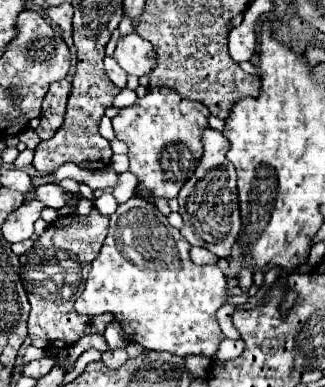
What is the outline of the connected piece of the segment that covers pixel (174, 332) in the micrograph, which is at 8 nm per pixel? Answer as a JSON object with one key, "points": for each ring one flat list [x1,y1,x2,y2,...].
{"points":[[131,198,129,202,125,204,119,204,117,212,111,216,111,224,109,224,109,234,105,238,105,244,99,252,99,256,93,260,93,266,91,266,91,272,89,272,89,278,87,278,87,286,85,286,85,292,81,294,81,298,77,298,75,302,75,310,77,314,81,316,99,316,99,314,113,314,117,322,121,322,125,334,129,336,131,342,137,342,141,344,143,348,147,350,165,350,169,354,177,354,177,356,191,356,191,354,201,354,201,356,213,356,219,348,219,344,225,340,225,334,221,332,219,324,217,324,217,318,215,318,215,312,223,306,223,302,229,298,227,296,227,280,223,276,223,272,217,268,217,266,197,266,191,262,189,258,189,244,187,240,179,234,177,228,173,228,169,222,167,222,167,216,163,216,151,202,143,200,143,198]]}

